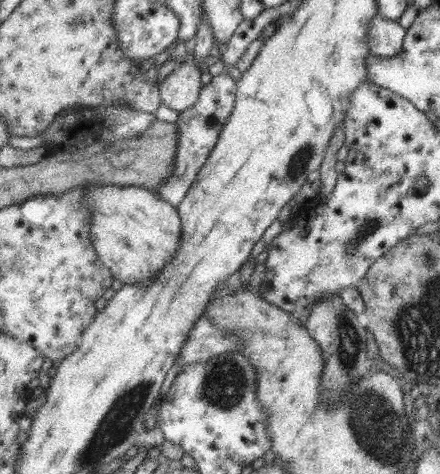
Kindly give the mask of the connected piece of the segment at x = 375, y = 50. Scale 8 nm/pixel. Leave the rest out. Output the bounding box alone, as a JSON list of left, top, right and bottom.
[367,17,406,57]

